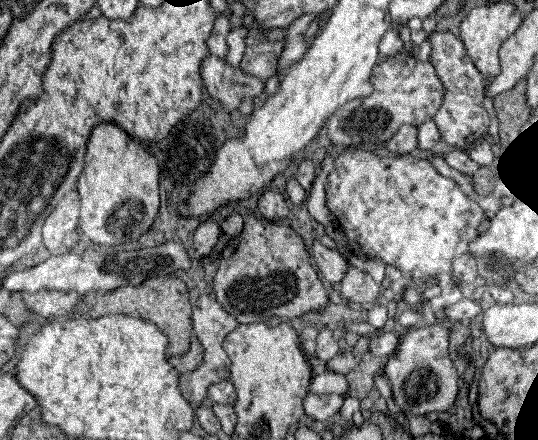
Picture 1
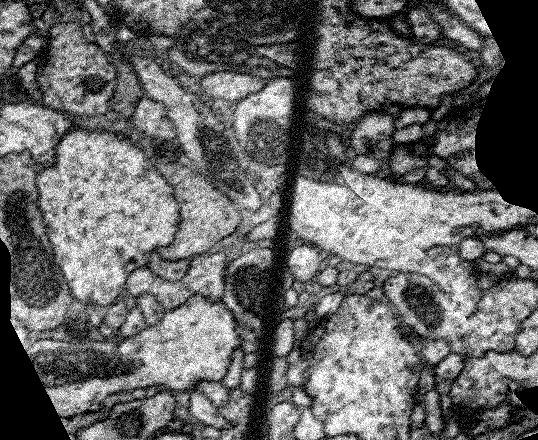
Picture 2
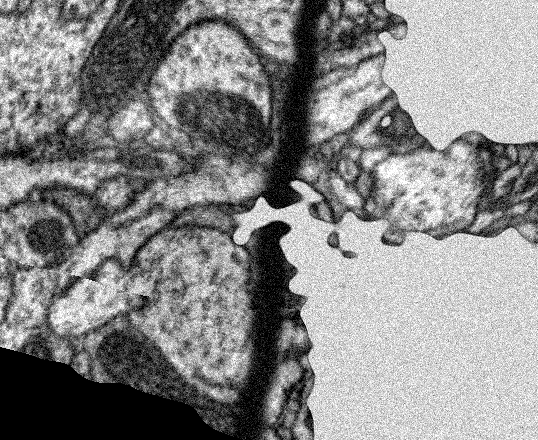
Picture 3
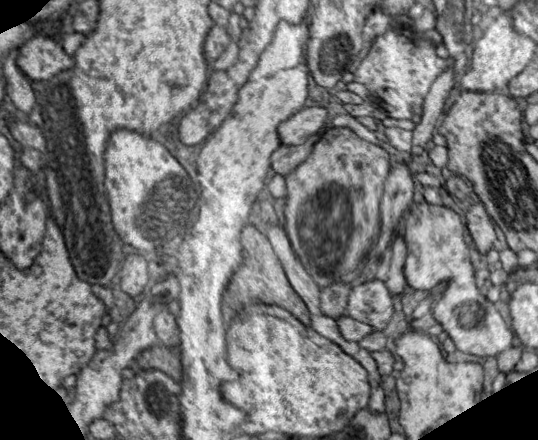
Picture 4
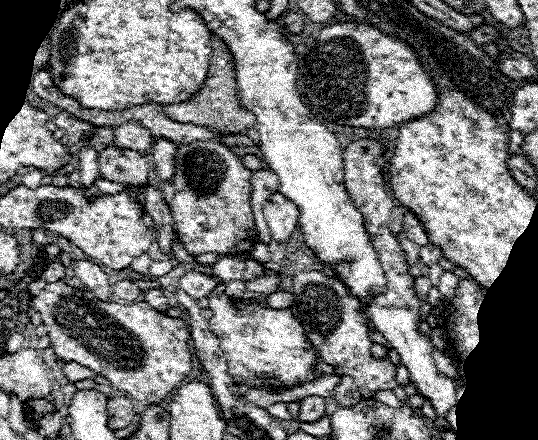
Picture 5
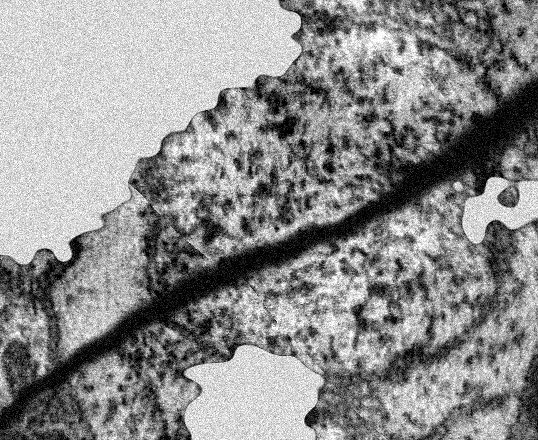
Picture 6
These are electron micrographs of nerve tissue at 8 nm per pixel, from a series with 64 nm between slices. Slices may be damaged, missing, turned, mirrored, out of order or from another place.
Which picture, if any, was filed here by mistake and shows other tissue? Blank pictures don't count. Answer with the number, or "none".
6

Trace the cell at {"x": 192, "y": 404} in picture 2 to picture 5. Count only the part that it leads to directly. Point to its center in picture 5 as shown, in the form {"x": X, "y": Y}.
{"x": 91, "y": 274}

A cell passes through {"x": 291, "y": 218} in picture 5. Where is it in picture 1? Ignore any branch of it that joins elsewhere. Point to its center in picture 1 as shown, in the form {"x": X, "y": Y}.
{"x": 271, "y": 204}

